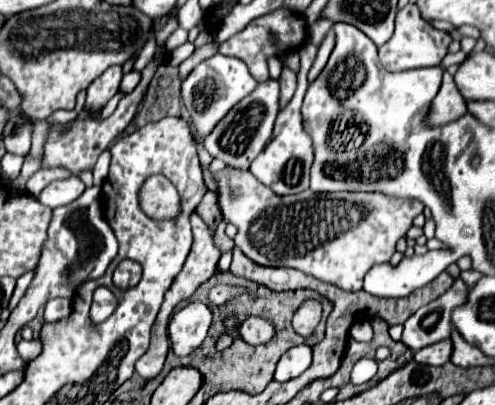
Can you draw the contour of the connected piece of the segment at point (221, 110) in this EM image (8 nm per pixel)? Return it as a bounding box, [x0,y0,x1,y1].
[182,54,256,166]

